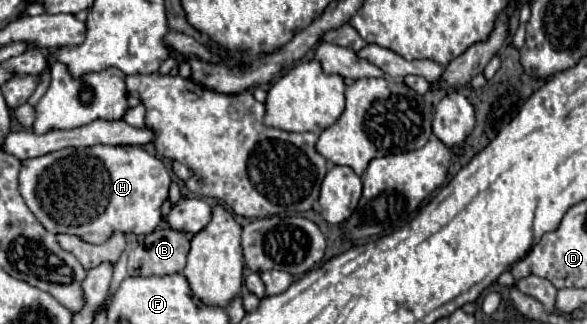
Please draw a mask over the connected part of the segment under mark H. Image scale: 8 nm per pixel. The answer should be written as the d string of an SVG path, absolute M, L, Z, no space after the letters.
M89 146L89 148L65 148L41 158L21 162L19 192L35 218L51 234L77 234L87 242L103 242L111 232L149 234L161 222L161 204L169 196L171 176L165 164L145 152L139 146Z

